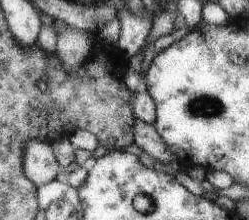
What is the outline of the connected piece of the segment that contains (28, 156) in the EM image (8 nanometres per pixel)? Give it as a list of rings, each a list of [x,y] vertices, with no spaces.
[[[27,140],[23,168],[25,176],[40,187],[57,179],[61,166],[53,152],[52,144],[43,140]]]

